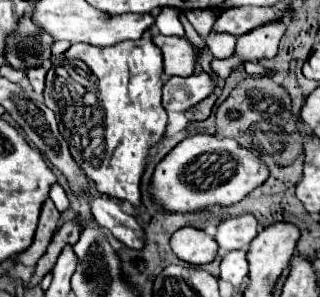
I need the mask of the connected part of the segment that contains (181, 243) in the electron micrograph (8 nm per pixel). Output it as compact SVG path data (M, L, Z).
M183 227L175 231L171 237L171 249L179 259L191 265L211 263L219 255L217 241L195 227Z

